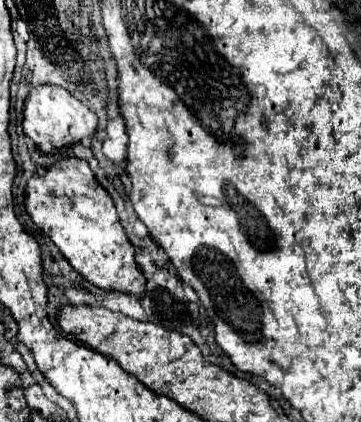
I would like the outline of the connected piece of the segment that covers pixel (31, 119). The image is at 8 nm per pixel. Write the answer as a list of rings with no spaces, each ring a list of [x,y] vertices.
[[[52,84],[32,86],[24,104],[22,126],[24,126],[24,134],[34,140],[34,144],[42,154],[54,154],[84,138],[94,136],[98,128],[98,116],[62,86],[52,86]]]

